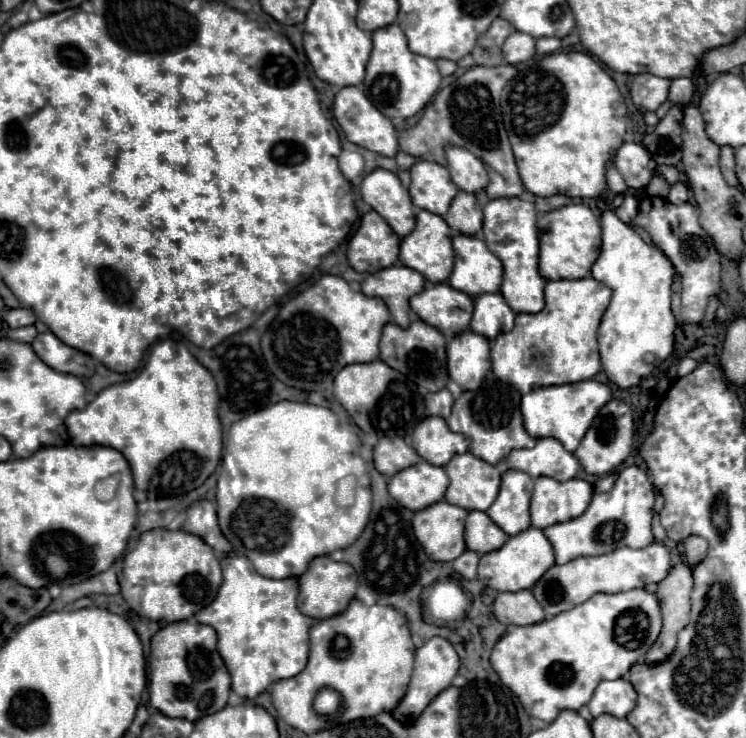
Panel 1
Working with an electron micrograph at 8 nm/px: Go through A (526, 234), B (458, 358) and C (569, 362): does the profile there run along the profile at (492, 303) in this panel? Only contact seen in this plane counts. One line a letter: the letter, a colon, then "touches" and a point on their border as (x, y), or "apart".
A: touches (507, 303)
B: touches (480, 334)
C: touches (506, 332)

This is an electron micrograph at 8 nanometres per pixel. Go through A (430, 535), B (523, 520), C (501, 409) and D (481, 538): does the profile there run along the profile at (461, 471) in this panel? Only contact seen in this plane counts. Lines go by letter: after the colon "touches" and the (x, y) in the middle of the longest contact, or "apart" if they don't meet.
A: touches (456, 505)
B: touches (498, 490)
C: touches (483, 459)
D: touches (477, 510)

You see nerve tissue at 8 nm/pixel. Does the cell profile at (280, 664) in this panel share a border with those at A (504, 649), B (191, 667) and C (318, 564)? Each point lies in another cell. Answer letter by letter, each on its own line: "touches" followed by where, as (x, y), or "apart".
A: apart
B: touches (216, 639)
C: touches (297, 605)

